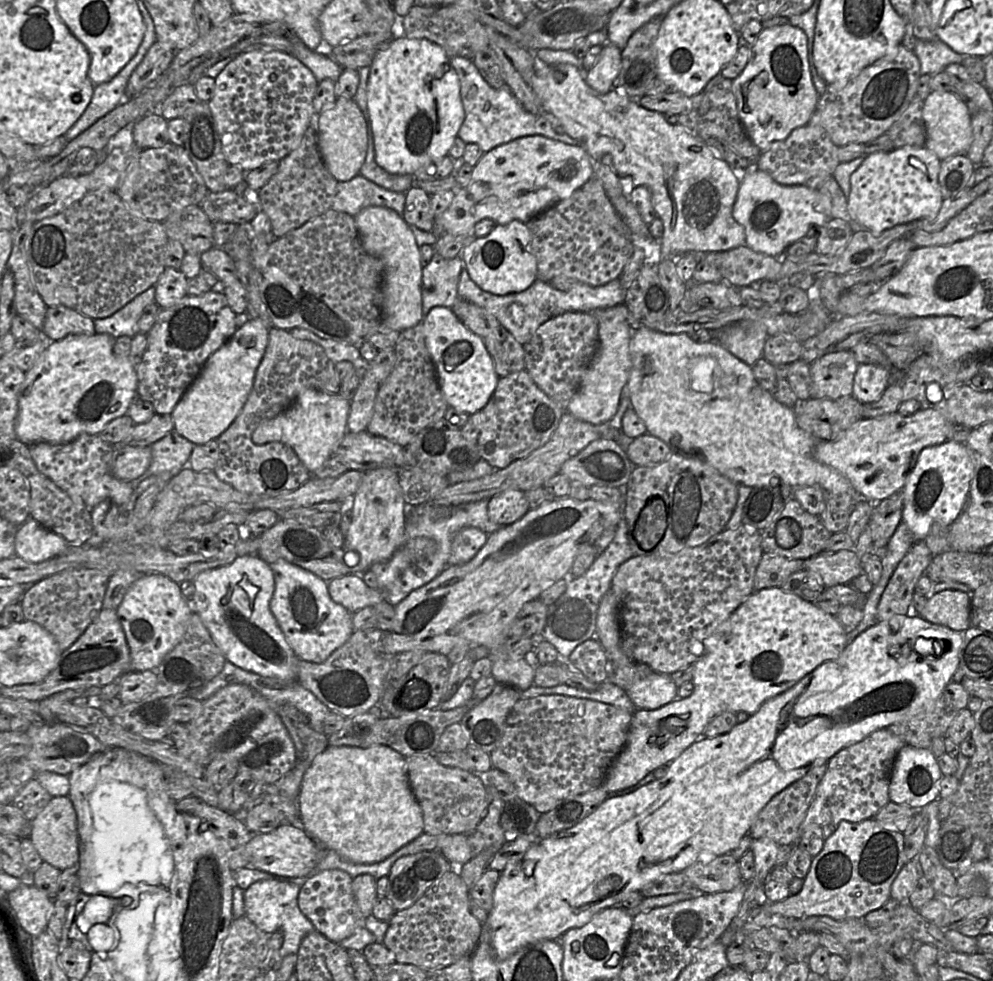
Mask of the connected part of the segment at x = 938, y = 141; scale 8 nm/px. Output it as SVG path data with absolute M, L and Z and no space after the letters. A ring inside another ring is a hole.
M932 91L924 100L923 120L927 140L925 148L941 161L958 154L966 154L972 143L971 115L962 100L946 91Z

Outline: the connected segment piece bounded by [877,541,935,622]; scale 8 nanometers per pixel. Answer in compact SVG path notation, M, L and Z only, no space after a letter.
M915 541L899 562L886 586L877 608L877 621L912 612L916 582L924 574L933 556L923 541Z

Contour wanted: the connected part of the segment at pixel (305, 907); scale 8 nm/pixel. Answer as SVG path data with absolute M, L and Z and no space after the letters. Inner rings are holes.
M330 869L311 875L300 887L300 911L312 922L316 931L334 943L340 943L351 936L359 925L365 925L365 919L352 892L352 880L347 872Z

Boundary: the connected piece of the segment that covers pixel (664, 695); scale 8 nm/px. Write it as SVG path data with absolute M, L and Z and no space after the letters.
M656 671L633 680L625 692L636 709L655 710L678 697L678 687L668 674Z

